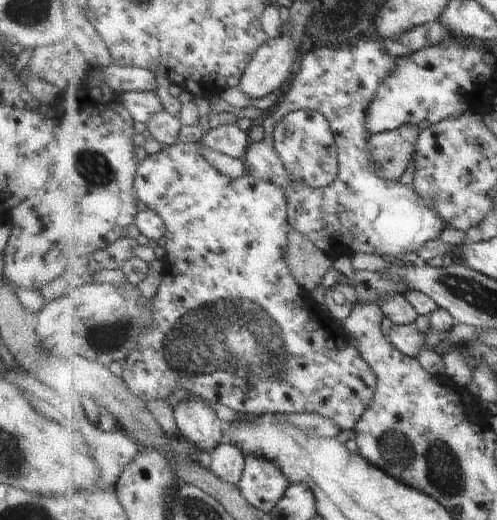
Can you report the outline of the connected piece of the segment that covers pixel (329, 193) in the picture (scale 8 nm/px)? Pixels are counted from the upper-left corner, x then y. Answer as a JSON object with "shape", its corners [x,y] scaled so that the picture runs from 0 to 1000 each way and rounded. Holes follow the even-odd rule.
{"shape":[[[724,75],[714,85],[686,92],[654,92],[616,88],[610,96],[581,169],[573,171],[561,192],[541,210],[533,221],[527,242],[533,250],[533,265],[519,273],[505,273],[501,292],[493,298],[491,312],[501,335],[525,348],[541,348],[569,362],[579,383],[579,429],[586,438],[600,442],[608,452],[630,463],[656,490],[676,498],[694,490],[706,496],[718,485],[746,487],[755,490],[781,488],[787,496],[815,485],[839,487],[839,481],[859,465],[883,460],[895,435],[889,419],[869,398],[853,392],[853,383],[837,373],[827,358],[815,358],[799,346],[775,346],[757,335],[759,321],[748,312],[740,292],[740,265],[751,256],[740,252],[740,204],[751,200],[757,177],[773,162],[773,150],[781,148],[791,133],[803,125],[803,112],[783,108],[771,96],[769,75]],[[594,213],[642,213],[664,238],[670,252],[680,296],[680,340],[660,360],[626,360],[614,350],[598,350],[569,317],[551,279],[551,250],[557,237],[565,235],[579,219]]]}

